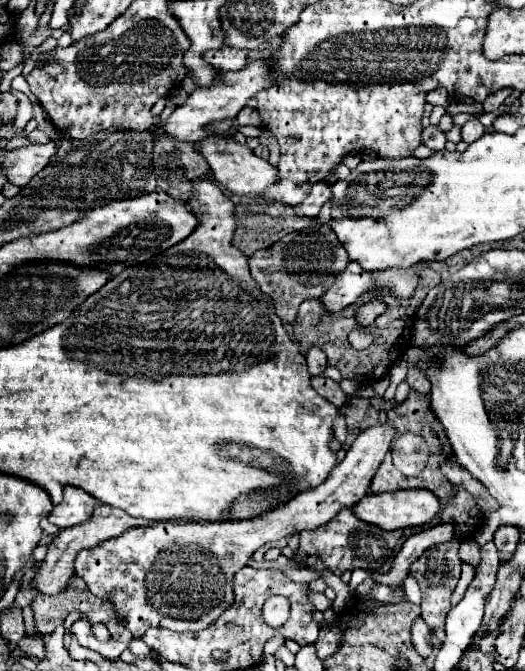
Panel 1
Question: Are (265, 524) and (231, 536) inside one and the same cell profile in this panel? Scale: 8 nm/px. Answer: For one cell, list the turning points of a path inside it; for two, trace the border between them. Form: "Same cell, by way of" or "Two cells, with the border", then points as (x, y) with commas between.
Same cell, by way of (243, 538)

